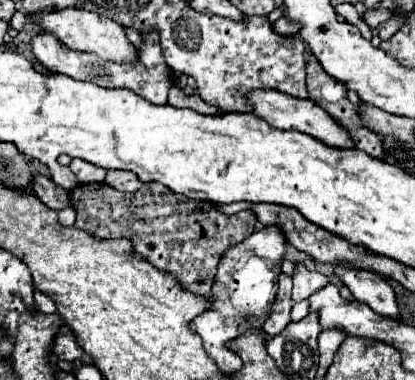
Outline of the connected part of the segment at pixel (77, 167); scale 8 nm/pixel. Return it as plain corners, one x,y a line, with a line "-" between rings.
74,158
72,164
70,164
72,172
76,174
76,178
82,182
82,184
90,184
90,182
104,182
106,178
106,170
100,168
100,166
92,166
90,162
84,162
80,158

